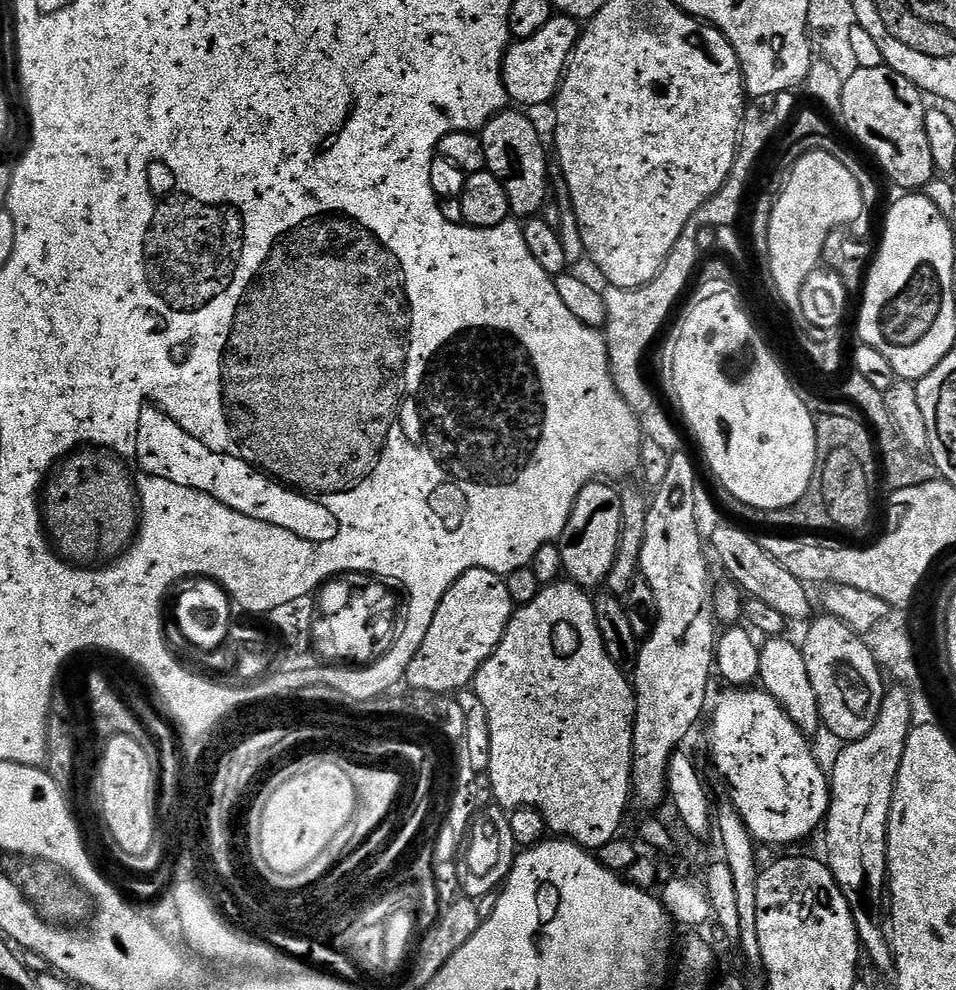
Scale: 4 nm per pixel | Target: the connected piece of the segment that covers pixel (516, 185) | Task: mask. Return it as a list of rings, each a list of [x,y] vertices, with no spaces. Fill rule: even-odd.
[[[523,111],[499,112],[493,120],[481,128],[480,137],[485,152],[487,171],[502,182],[506,190],[508,207],[511,215],[516,218],[532,218],[550,196],[550,167],[548,156],[544,153],[544,144],[540,141],[540,132],[536,124]]]

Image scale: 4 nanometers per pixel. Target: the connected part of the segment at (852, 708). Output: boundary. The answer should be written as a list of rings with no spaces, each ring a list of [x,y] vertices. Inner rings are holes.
[[[818,616],[807,625],[808,633],[802,639],[806,674],[810,674],[810,686],[814,686],[818,698],[823,727],[829,728],[840,742],[851,742],[870,734],[884,700],[885,677],[861,633],[833,616]]]

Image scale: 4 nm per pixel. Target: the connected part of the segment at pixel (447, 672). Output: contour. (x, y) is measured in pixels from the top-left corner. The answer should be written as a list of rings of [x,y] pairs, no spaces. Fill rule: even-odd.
[[[481,568],[459,576],[454,586],[446,590],[438,610],[434,610],[430,630],[426,630],[422,646],[418,646],[418,654],[414,654],[408,667],[407,687],[417,692],[445,694],[467,689],[476,672],[502,642],[513,611],[514,603],[505,577]]]

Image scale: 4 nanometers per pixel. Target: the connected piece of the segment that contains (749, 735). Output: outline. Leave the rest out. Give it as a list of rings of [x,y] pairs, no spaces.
[[[756,686],[747,688],[729,687],[728,692],[724,692],[716,700],[716,709],[712,712],[712,721],[708,724],[708,752],[712,755],[712,764],[716,767],[716,772],[728,783],[728,788],[732,791],[731,807],[741,816],[742,822],[748,827],[749,834],[756,842],[764,844],[796,844],[799,840],[804,840],[812,831],[819,829],[824,823],[824,818],[828,814],[828,803],[832,797],[830,791],[830,776],[822,765],[816,761],[816,756],[812,753],[812,748],[808,745],[809,737],[801,728],[790,719],[786,710],[766,691]]]

